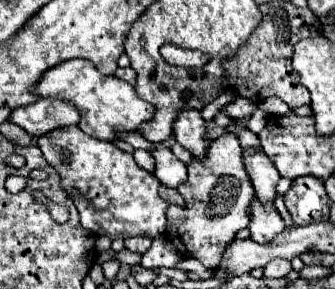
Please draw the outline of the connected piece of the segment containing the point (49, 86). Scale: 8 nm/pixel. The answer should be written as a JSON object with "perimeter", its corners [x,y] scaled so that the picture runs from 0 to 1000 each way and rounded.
{"perimeter":[[[215,204],[215,211],[191,211],[179,225],[155,232],[119,273],[113,301],[96,315],[107,329],[119,322],[119,336],[215,349],[245,391],[245,412],[233,426],[239,446],[251,460],[263,460],[269,474],[287,474],[304,488],[352,488],[358,460],[412,453],[418,433],[448,419],[466,391],[442,349],[412,336],[406,308],[388,287],[376,287],[340,260],[304,260],[257,204]]]}

